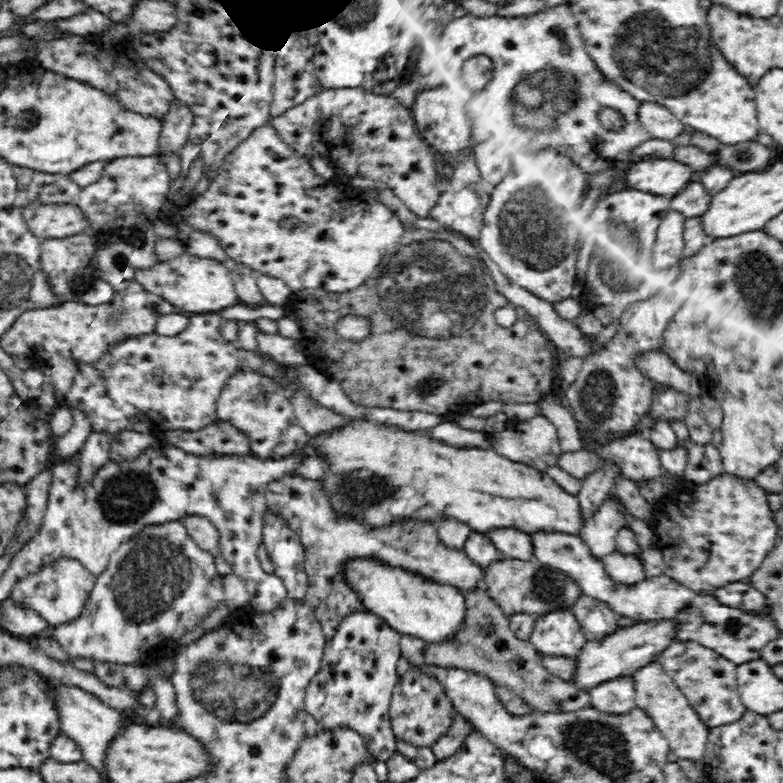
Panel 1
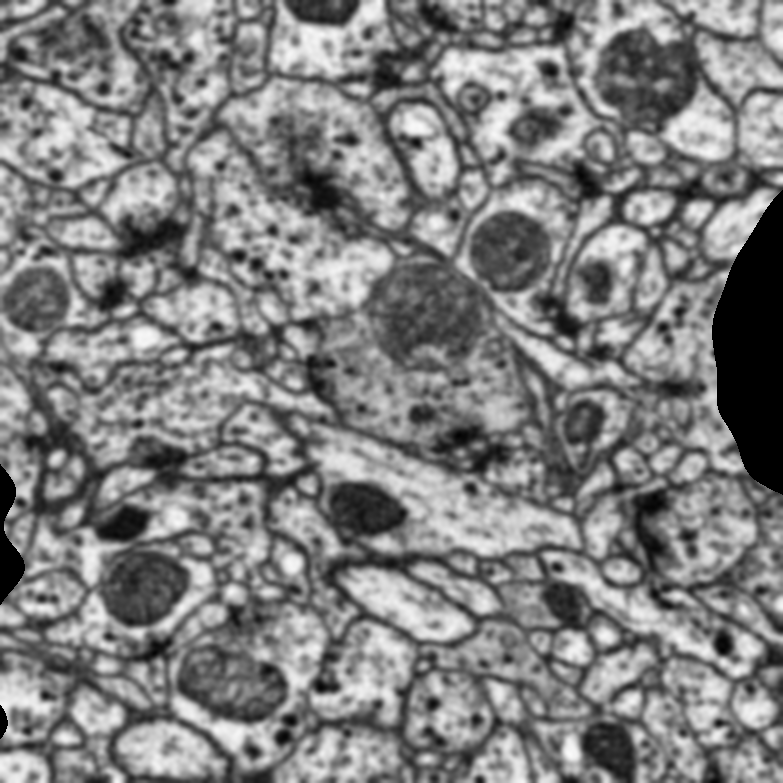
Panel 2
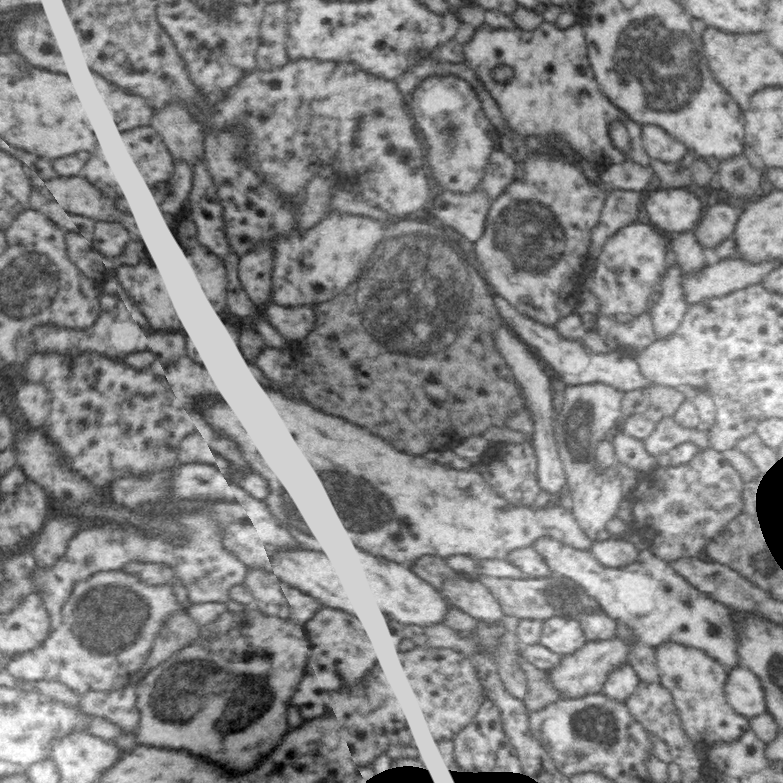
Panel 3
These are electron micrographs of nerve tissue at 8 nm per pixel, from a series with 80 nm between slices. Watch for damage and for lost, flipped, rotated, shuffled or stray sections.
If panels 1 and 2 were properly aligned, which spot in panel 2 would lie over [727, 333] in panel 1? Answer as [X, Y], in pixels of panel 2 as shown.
[697, 348]

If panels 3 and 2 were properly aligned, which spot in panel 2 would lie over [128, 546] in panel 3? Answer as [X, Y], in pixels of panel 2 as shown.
[169, 519]

